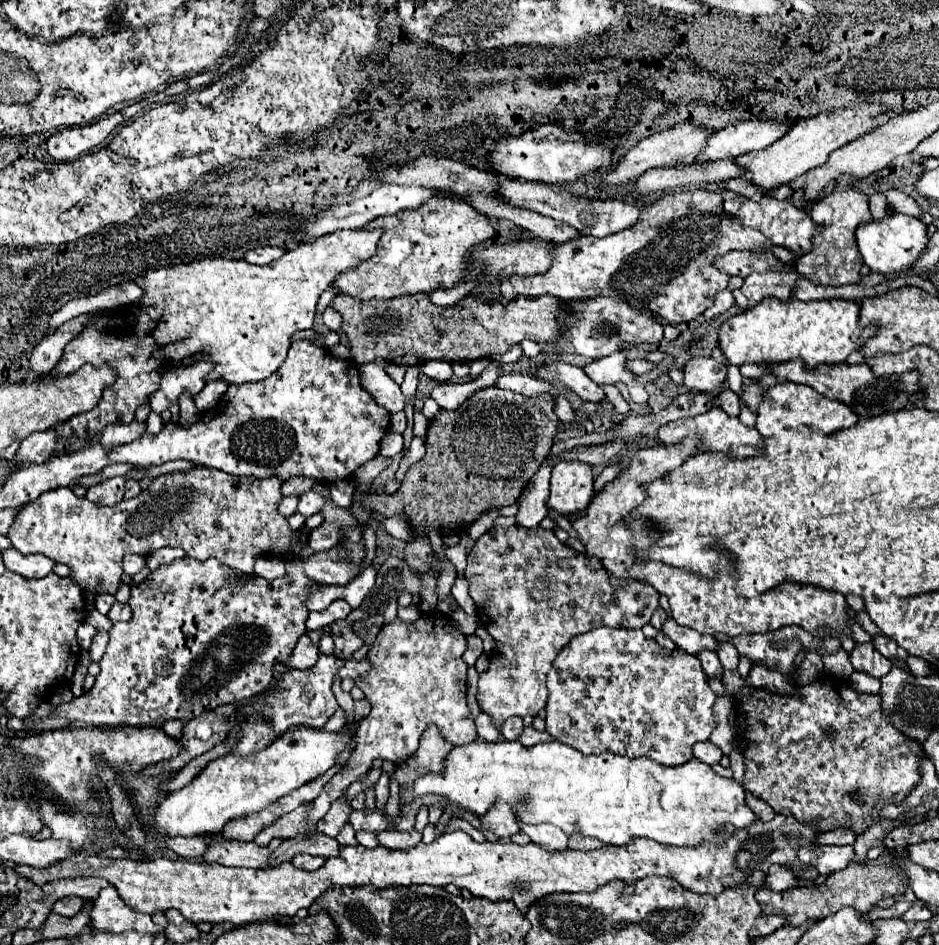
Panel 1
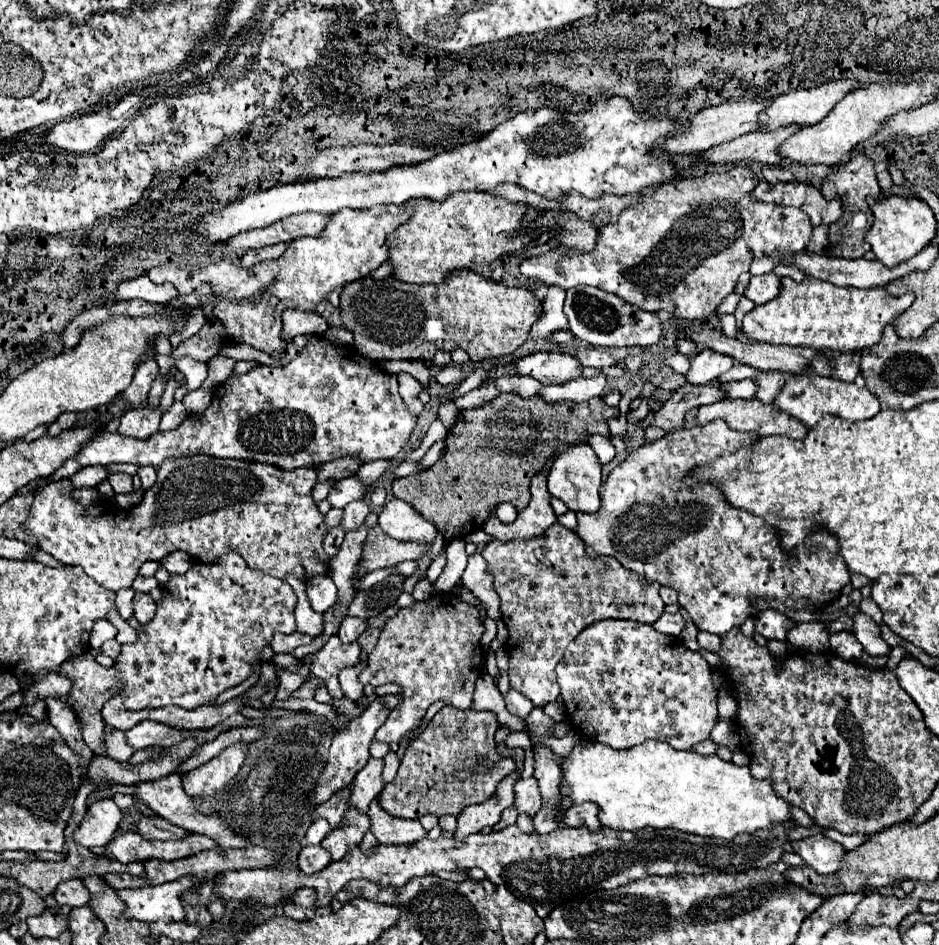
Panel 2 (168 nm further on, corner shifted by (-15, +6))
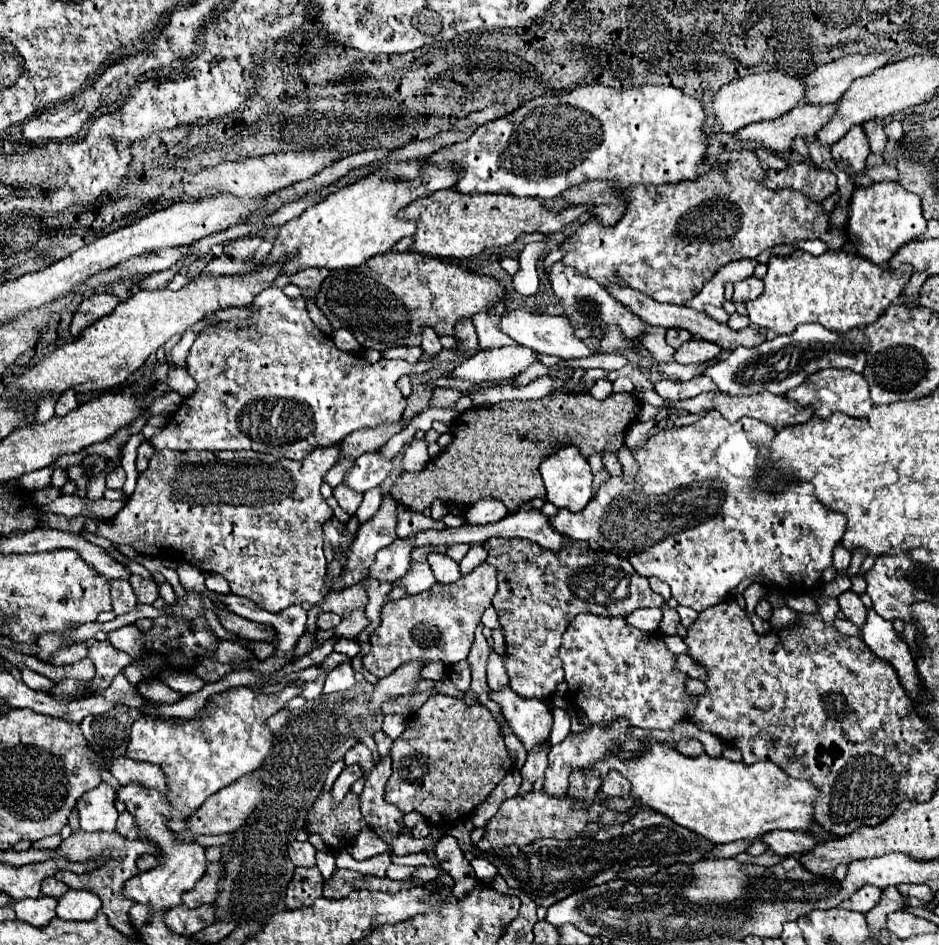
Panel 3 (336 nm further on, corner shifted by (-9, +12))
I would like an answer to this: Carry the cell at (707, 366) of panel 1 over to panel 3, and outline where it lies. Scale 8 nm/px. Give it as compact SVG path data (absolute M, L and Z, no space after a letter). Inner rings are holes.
M693 338L689 342L683 342L677 350L675 350L675 362L679 364L701 364L707 362L711 358L715 358L721 352L721 348L713 342L705 342L699 338Z

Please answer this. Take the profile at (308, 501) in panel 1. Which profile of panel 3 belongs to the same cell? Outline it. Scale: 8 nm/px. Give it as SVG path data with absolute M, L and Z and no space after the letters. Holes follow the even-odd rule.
M367 452L357 458L353 470L345 476L345 484L355 492L367 492L379 486L393 470L393 460L381 456L381 452Z

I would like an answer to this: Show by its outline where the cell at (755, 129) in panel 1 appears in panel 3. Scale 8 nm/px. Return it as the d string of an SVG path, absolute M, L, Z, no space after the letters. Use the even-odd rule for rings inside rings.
M871 52L871 54L849 54L829 64L823 64L805 78L807 90L805 90L803 102L805 104L837 102L855 78L867 76L873 70L893 60L895 60L895 54Z

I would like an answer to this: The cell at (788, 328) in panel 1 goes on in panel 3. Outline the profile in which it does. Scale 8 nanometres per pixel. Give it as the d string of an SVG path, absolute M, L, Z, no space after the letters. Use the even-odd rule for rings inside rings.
M795 250L789 256L771 256L767 268L767 276L763 278L765 290L759 298L747 302L747 310L753 324L773 334L791 334L799 324L807 322L817 322L835 332L867 326L903 294L913 272L909 264L901 264L895 272L889 268L883 270L845 250L827 250L821 256Z

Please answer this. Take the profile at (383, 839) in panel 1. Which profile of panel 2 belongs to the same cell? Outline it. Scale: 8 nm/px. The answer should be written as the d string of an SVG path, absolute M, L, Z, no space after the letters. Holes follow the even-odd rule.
M379 800L369 808L371 818L371 832L381 844L413 844L427 836L427 830L421 826L419 820L403 820L387 816L379 808Z

